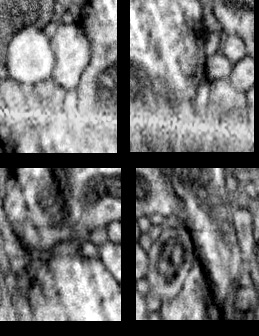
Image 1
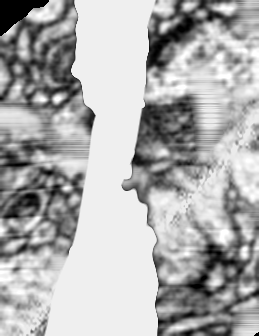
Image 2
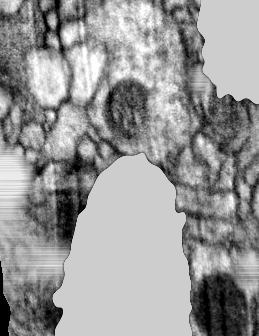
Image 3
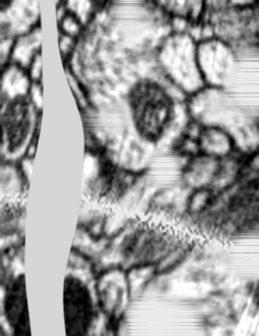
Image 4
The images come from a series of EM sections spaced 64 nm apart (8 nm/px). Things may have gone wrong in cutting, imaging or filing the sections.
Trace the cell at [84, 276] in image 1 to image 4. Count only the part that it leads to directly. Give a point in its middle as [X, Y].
[235, 306]

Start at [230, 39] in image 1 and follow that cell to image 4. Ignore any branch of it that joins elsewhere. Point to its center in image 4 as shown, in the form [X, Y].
[26, 46]

